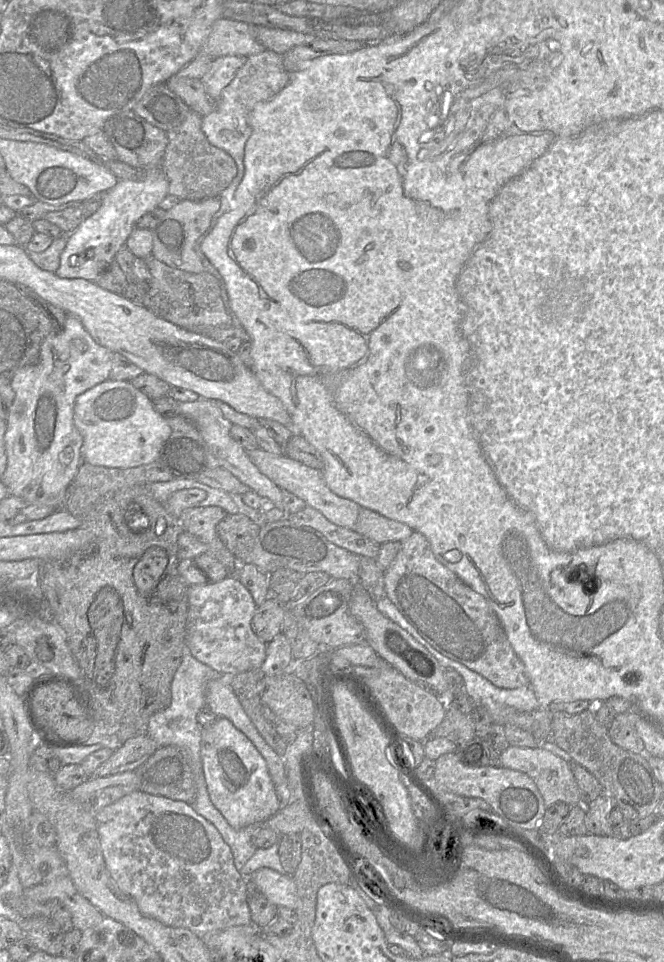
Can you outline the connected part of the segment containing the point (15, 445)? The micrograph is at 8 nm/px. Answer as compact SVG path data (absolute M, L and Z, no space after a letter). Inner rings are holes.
M67 314L63 330L43 340L38 362L13 374L15 398L6 419L7 466L2 477L8 495L64 509L67 488L82 463L83 438L73 422L75 399L109 379L112 356L113 352L95 342L79 318Z

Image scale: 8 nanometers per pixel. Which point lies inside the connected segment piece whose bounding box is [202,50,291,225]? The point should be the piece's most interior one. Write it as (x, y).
(263, 76)

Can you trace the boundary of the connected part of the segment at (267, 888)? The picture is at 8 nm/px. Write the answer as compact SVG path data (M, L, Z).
M260 868L250 876L272 904L294 910L298 907L297 888L290 877L270 868Z

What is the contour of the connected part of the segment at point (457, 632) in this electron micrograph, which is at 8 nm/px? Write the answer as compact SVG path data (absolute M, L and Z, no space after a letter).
M414 531L401 544L397 556L384 572L386 597L421 637L445 657L465 665L499 688L529 686L530 680L525 665L515 653L501 622L487 600L435 558L428 540L422 533Z

